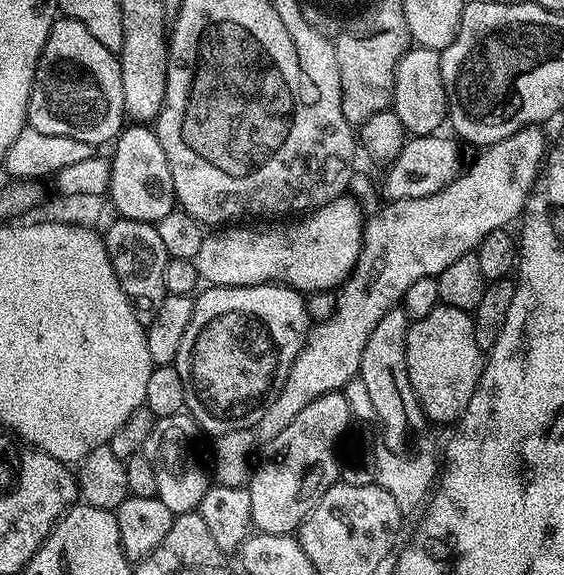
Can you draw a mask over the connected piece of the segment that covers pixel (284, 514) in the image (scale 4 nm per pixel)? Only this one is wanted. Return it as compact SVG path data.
M342 390L329 392L316 398L316 402L309 406L304 406L304 410L300 410L295 420L288 422L288 426L284 426L284 430L280 430L276 438L265 441L266 449L262 452L262 461L259 464L257 461L248 485L252 498L253 527L258 532L281 536L297 533L302 523L306 521L306 515L317 506L325 492L333 484L339 483L340 460L337 455L334 457L334 447L337 446L338 439L345 434L350 420L352 421L352 413L344 392Z

